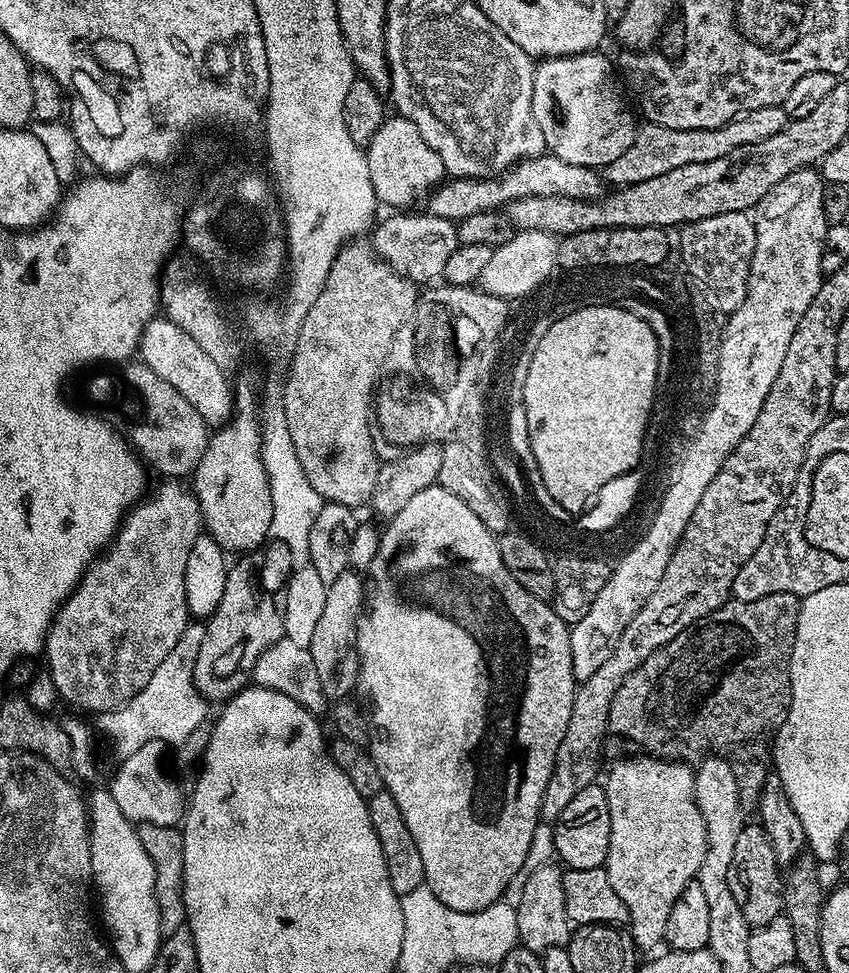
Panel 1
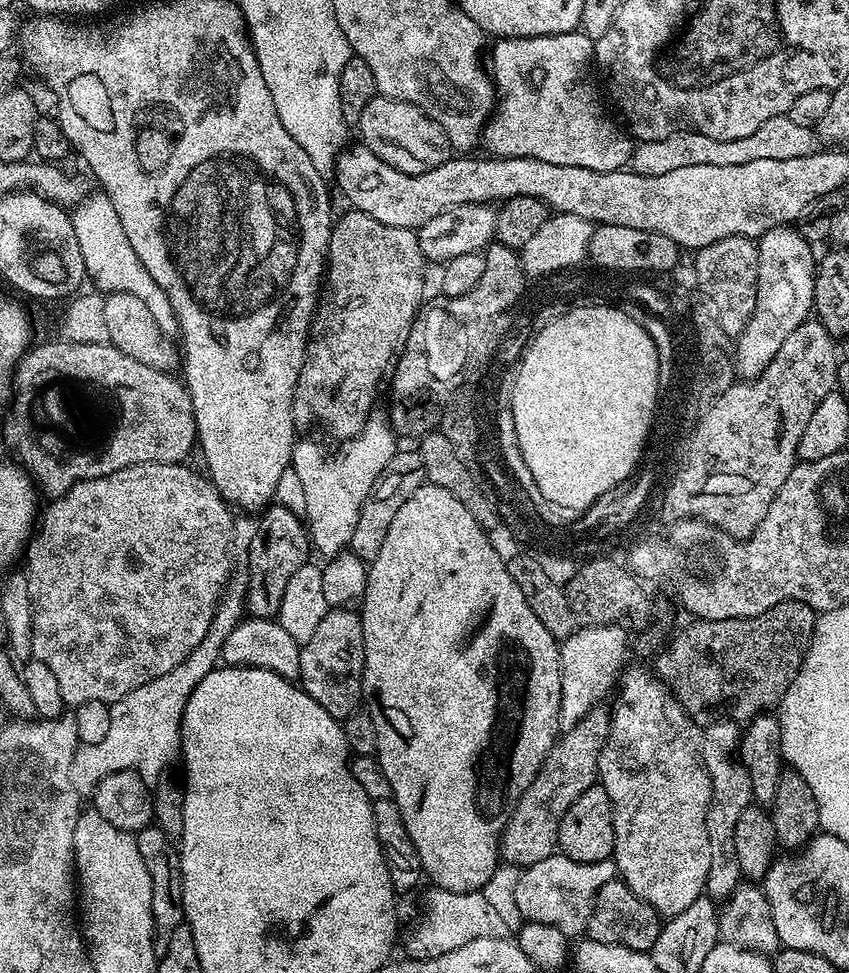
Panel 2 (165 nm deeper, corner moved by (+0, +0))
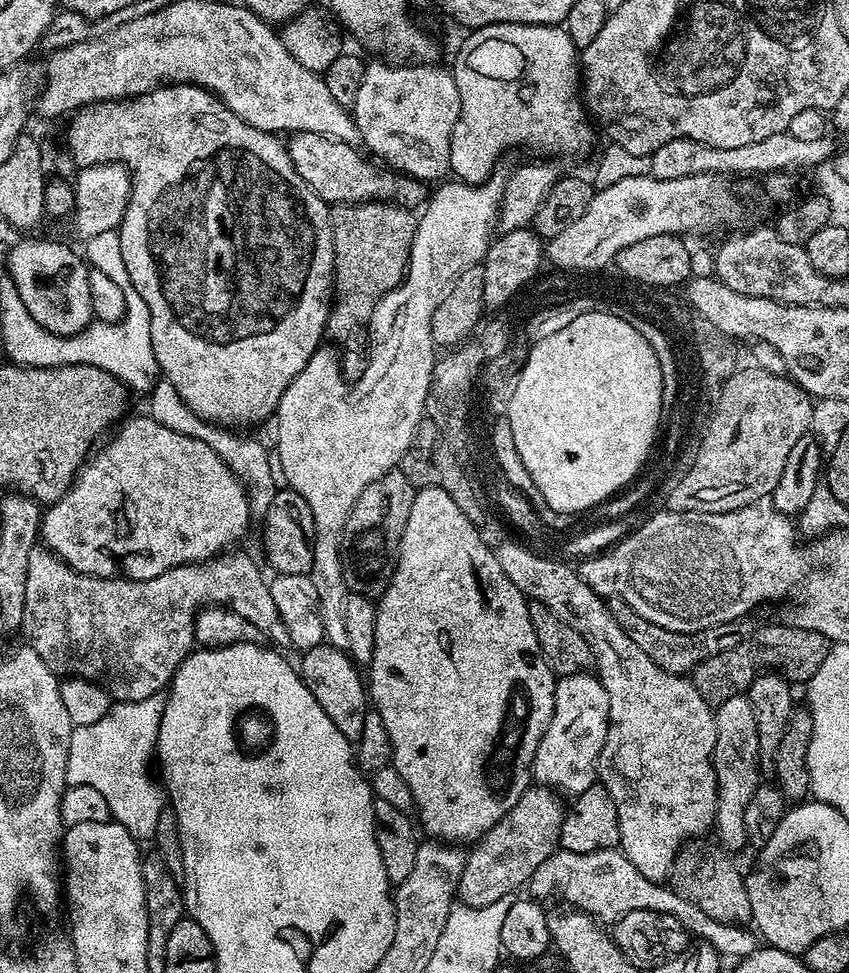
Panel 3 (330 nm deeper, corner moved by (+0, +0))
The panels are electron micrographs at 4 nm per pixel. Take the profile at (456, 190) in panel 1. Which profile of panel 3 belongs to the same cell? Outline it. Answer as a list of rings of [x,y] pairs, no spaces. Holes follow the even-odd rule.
[[[309,132],[291,133],[287,137],[286,147],[290,154],[290,162],[294,162],[294,170],[302,174],[302,182],[306,182],[306,186],[310,186],[310,190],[314,190],[314,194],[318,194],[318,198],[322,198],[329,206],[365,204],[367,200],[382,200],[416,210],[425,203],[425,181],[389,170],[379,163],[371,164],[367,160],[369,157],[359,147]]]

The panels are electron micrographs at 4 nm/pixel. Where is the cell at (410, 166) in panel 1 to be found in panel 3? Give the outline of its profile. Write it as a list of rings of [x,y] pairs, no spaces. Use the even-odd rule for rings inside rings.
[[[436,62],[376,63],[380,64],[369,63],[365,67],[362,87],[358,89],[358,98],[350,110],[360,131],[363,147],[369,153],[381,156],[378,157],[381,161],[389,160],[384,162],[403,175],[425,182],[443,181],[450,172],[450,134],[454,134],[454,122],[458,122],[460,113],[458,86],[451,71],[447,67],[439,68]]]

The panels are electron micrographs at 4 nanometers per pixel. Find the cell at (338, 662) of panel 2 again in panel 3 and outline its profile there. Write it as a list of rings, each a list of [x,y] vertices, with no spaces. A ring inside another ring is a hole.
[[[322,643],[307,649],[298,660],[300,677],[306,682],[310,694],[318,698],[318,706],[326,710],[330,722],[342,730],[347,740],[358,742],[362,738],[362,726],[365,725],[365,714],[370,709],[370,697],[361,669],[355,660],[343,648],[336,648],[330,643]]]

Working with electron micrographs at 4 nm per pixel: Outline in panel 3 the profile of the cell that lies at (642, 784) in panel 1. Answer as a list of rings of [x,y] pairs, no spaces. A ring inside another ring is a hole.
[[[538,560],[538,564],[544,564],[544,576],[548,574],[548,580],[540,578],[540,586],[560,586],[560,604],[551,604],[549,609],[554,610],[562,622],[570,622],[570,626],[574,626],[574,630],[586,638],[594,657],[595,671],[610,698],[608,733],[596,763],[596,771],[599,783],[604,785],[610,798],[614,798],[614,806],[618,806],[619,851],[630,862],[634,862],[634,870],[638,870],[638,874],[657,882],[667,881],[680,849],[695,841],[695,836],[703,832],[711,833],[716,822],[718,794],[712,765],[716,713],[713,705],[708,704],[702,694],[698,694],[691,679],[670,674],[650,659],[646,650],[642,650],[638,642],[634,642],[634,638],[630,638],[630,634],[617,622],[613,609],[602,606],[602,601],[591,596],[588,588],[580,584],[571,572],[545,560]]]

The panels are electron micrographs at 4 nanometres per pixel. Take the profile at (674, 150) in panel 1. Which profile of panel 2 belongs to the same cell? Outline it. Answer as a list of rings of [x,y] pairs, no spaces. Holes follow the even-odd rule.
[[[786,115],[770,118],[770,122],[762,122],[762,126],[758,126],[758,130],[754,130],[754,134],[749,134],[746,138],[719,140],[706,138],[706,134],[697,132],[682,132],[679,136],[661,140],[639,141],[633,147],[630,168],[643,176],[657,176],[678,170],[682,166],[742,166],[742,162],[758,162],[762,158],[802,158],[817,151],[817,148],[818,137],[815,131],[790,122]]]

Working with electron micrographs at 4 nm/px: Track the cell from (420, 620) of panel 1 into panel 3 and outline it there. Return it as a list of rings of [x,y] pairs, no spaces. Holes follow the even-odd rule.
[[[422,488],[417,491],[414,506],[410,506],[410,518],[406,518],[406,530],[402,530],[400,551],[394,561],[388,589],[380,595],[376,604],[374,654],[372,661],[366,665],[366,687],[370,704],[381,715],[392,747],[391,767],[396,768],[398,774],[402,774],[406,786],[410,786],[414,812],[423,835],[425,832],[428,835],[425,837],[433,841],[457,846],[475,842],[487,834],[533,783],[534,754],[554,714],[554,690],[558,679],[540,654],[538,634],[534,634],[534,626],[530,622],[529,598],[521,594],[518,586],[514,586],[506,574],[502,574],[502,566],[498,566],[495,551],[491,547],[488,549],[487,543],[489,541],[479,527],[472,524],[470,518],[462,514],[462,510],[458,510],[454,498],[450,498],[446,490]]]

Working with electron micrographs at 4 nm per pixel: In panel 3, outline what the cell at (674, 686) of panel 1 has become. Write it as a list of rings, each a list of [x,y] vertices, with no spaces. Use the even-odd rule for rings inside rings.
[[[792,622],[768,624],[765,628],[757,627],[751,636],[738,642],[738,646],[722,650],[722,654],[714,654],[714,658],[706,658],[690,674],[690,679],[698,694],[702,694],[708,704],[719,706],[726,702],[726,698],[745,695],[754,678],[765,670],[775,670],[789,682],[806,682],[814,678],[829,647],[830,642],[826,637],[814,630],[797,628]]]

